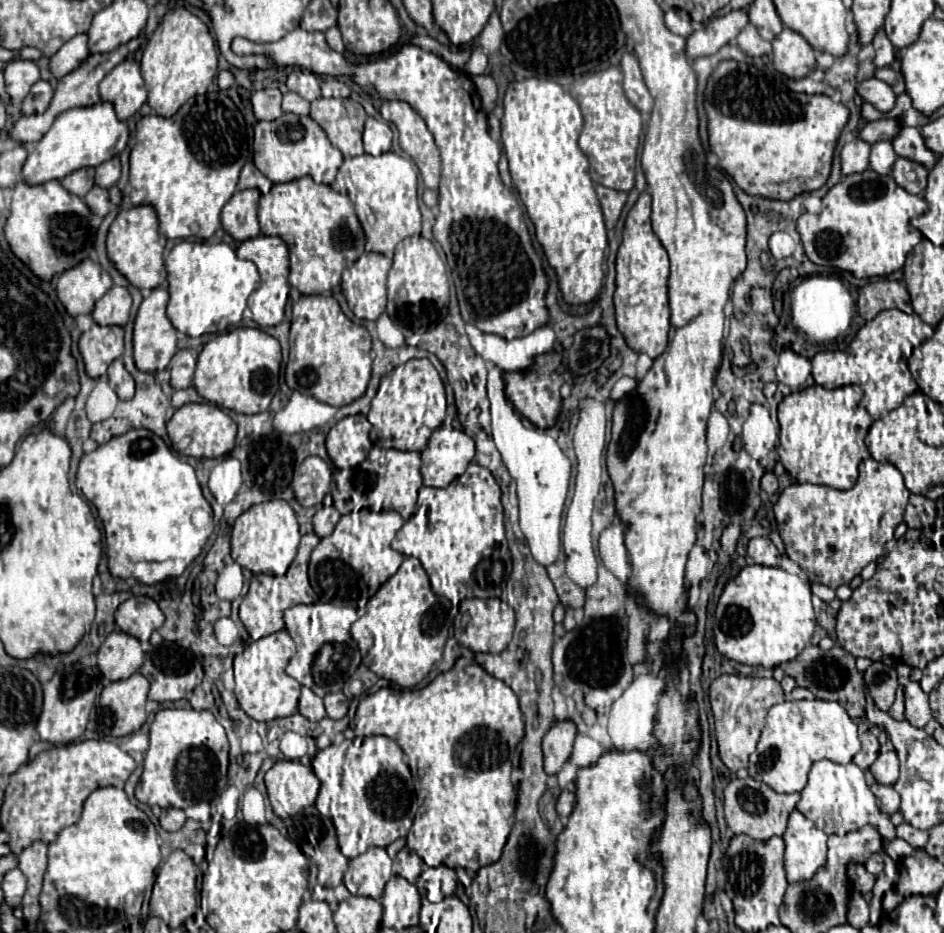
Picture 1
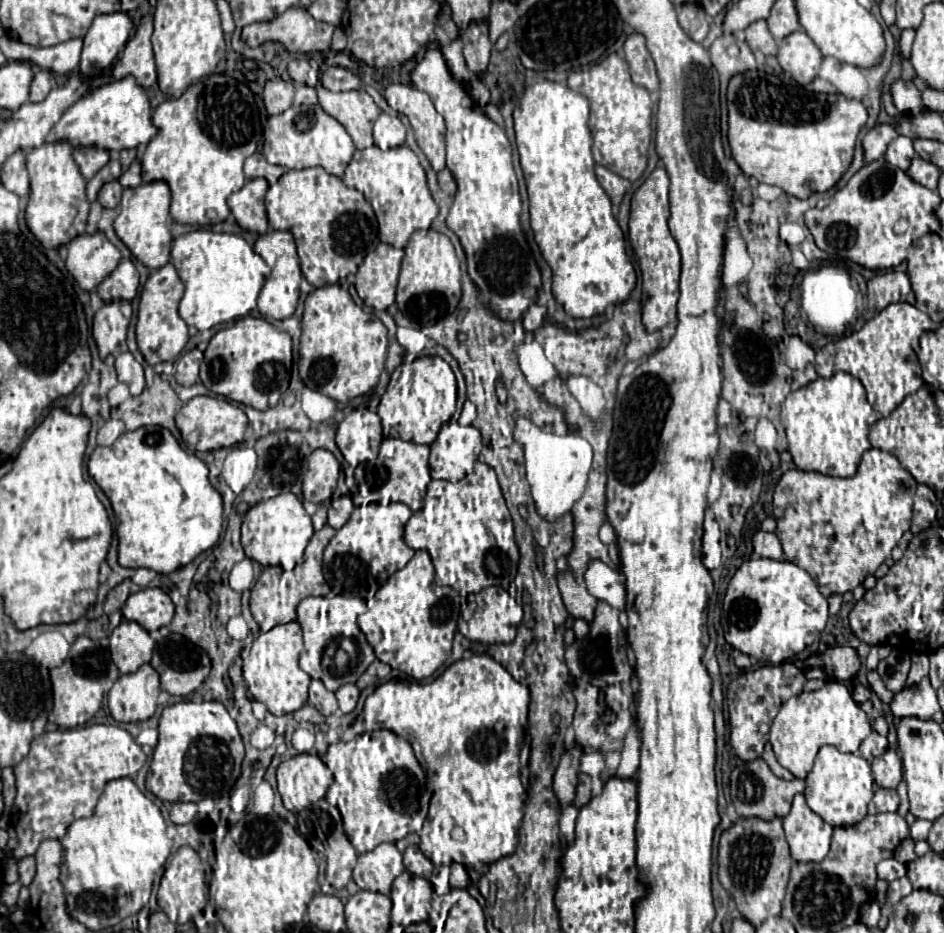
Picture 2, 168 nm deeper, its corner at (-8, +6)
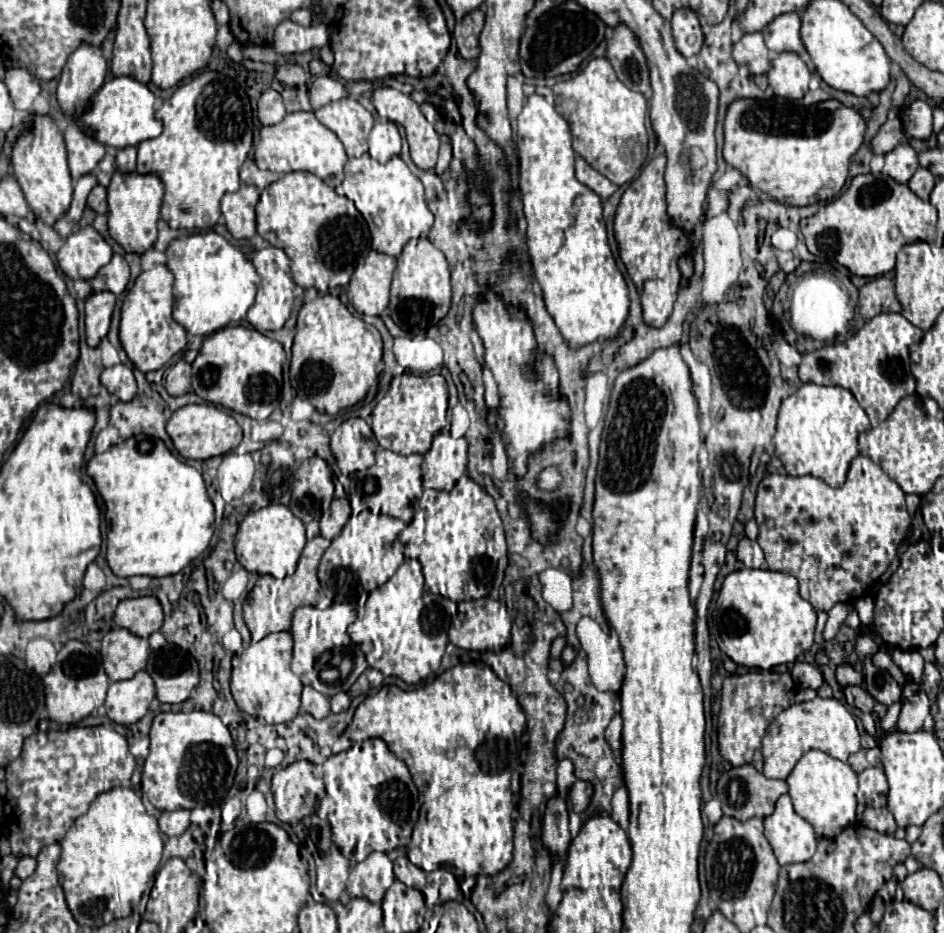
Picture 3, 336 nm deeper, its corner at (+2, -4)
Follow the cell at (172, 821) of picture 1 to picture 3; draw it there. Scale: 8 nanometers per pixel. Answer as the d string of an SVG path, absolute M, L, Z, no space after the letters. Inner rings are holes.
M190 810L162 812L162 818L158 820L158 824L166 836L178 836L190 826Z

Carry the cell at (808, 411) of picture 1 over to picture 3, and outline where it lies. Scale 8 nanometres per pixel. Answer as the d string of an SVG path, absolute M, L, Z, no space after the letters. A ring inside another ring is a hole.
M808 382L782 400L772 442L776 446L776 456L790 476L808 474L840 488L846 480L850 462L858 456L858 434L866 428L870 428L866 412L854 400L850 390Z

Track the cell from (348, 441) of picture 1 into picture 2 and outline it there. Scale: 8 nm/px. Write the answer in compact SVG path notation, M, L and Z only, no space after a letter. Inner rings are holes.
M356 408L340 424L336 444L346 462L356 468L361 463L374 462L382 442L382 422L376 412Z

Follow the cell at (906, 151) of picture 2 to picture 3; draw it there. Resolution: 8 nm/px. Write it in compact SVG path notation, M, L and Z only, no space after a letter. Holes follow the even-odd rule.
M900 144L898 148L894 148L884 156L882 174L898 180L900 184L906 184L916 170L918 170L916 150L908 144Z

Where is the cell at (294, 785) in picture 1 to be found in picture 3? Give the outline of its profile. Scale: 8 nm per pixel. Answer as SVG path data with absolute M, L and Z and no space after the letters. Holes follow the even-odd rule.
M298 760L274 774L272 794L280 822L296 824L316 812L318 800L324 794L324 780L314 776L312 770L312 762Z

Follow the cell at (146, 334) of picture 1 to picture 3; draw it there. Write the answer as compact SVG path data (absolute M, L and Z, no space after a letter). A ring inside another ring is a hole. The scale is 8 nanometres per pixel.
M156 264L136 278L132 290L128 290L122 304L120 342L128 358L144 374L166 366L174 354L186 348L188 342L186 330L172 318L172 304L174 304L172 284L174 284L172 272L164 264Z

